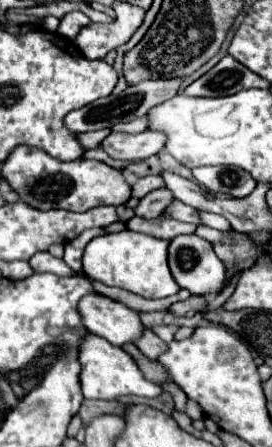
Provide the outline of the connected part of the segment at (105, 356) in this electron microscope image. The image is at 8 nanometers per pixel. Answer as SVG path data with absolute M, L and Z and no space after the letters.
M87 332L79 352L81 360L81 386L85 384L85 398L89 400L119 400L121 396L143 396L155 398L161 394L161 388L143 378L133 358L119 346L109 344L107 340Z

